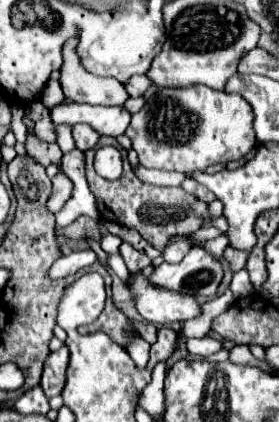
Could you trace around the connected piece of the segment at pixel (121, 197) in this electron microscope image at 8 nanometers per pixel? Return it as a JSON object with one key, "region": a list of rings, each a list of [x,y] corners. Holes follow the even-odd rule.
{"region":[[[100,137],[98,143],[93,149],[86,153],[86,179],[90,185],[90,191],[96,197],[96,205],[100,215],[106,221],[136,229],[152,247],[156,249],[164,249],[166,241],[170,237],[174,237],[176,233],[180,235],[188,235],[188,233],[196,233],[200,229],[200,223],[206,219],[206,203],[198,201],[194,195],[182,191],[182,187],[156,187],[156,185],[148,185],[142,183],[130,169],[128,160],[128,152],[124,150],[116,139],[112,137]],[[104,145],[112,145],[120,151],[123,159],[122,177],[116,181],[108,181],[102,179],[96,171],[94,171],[94,153]]]}

